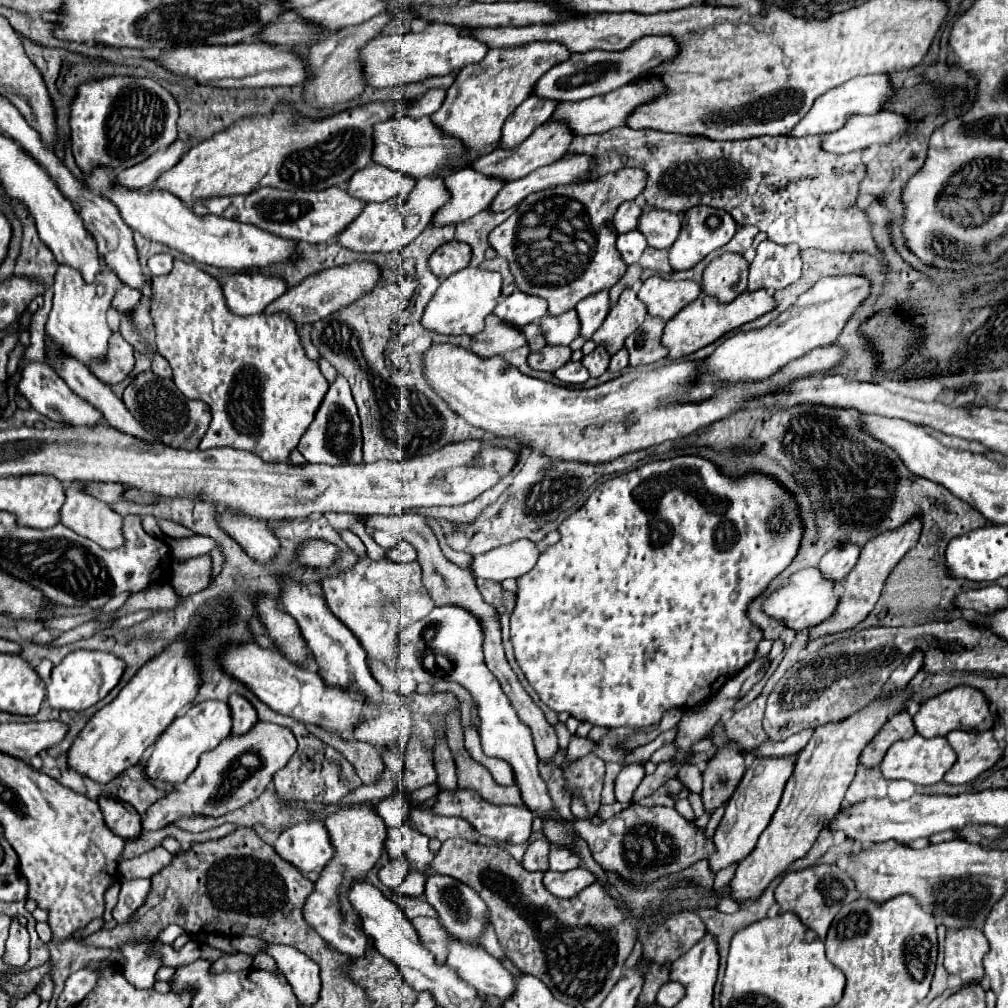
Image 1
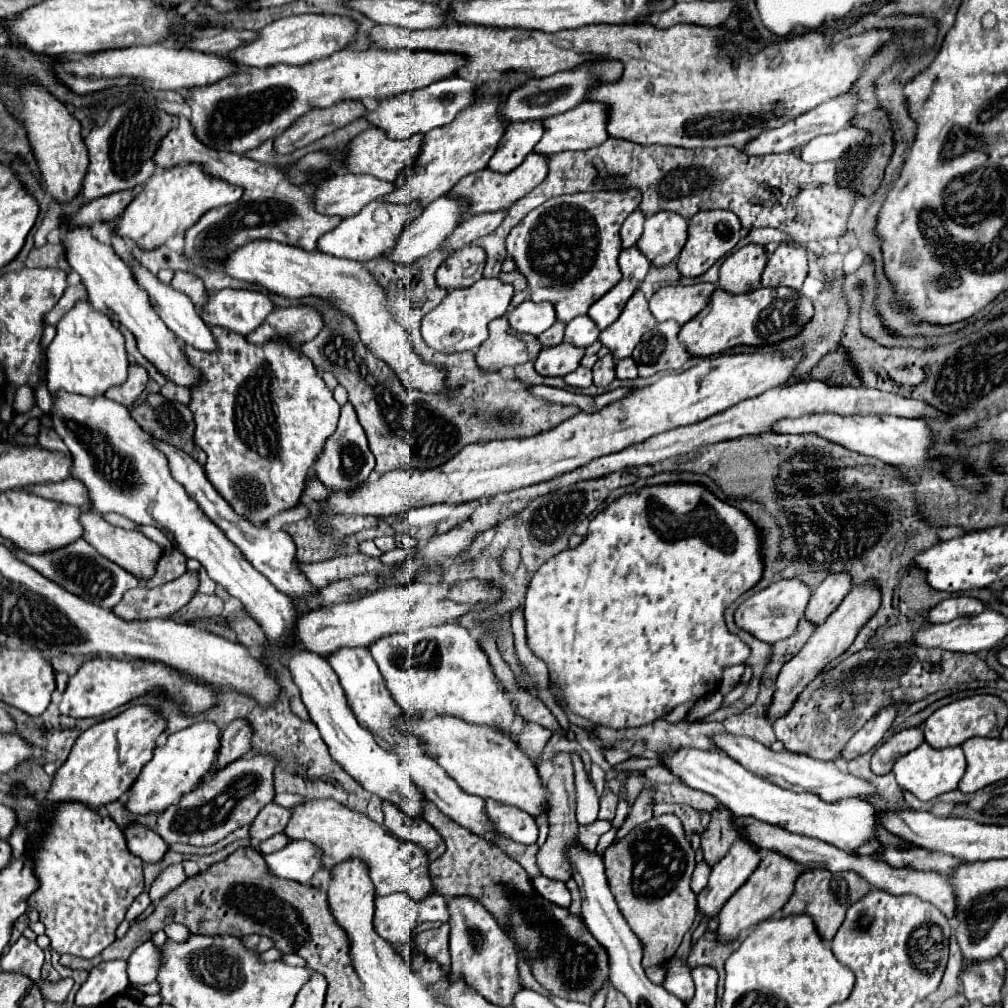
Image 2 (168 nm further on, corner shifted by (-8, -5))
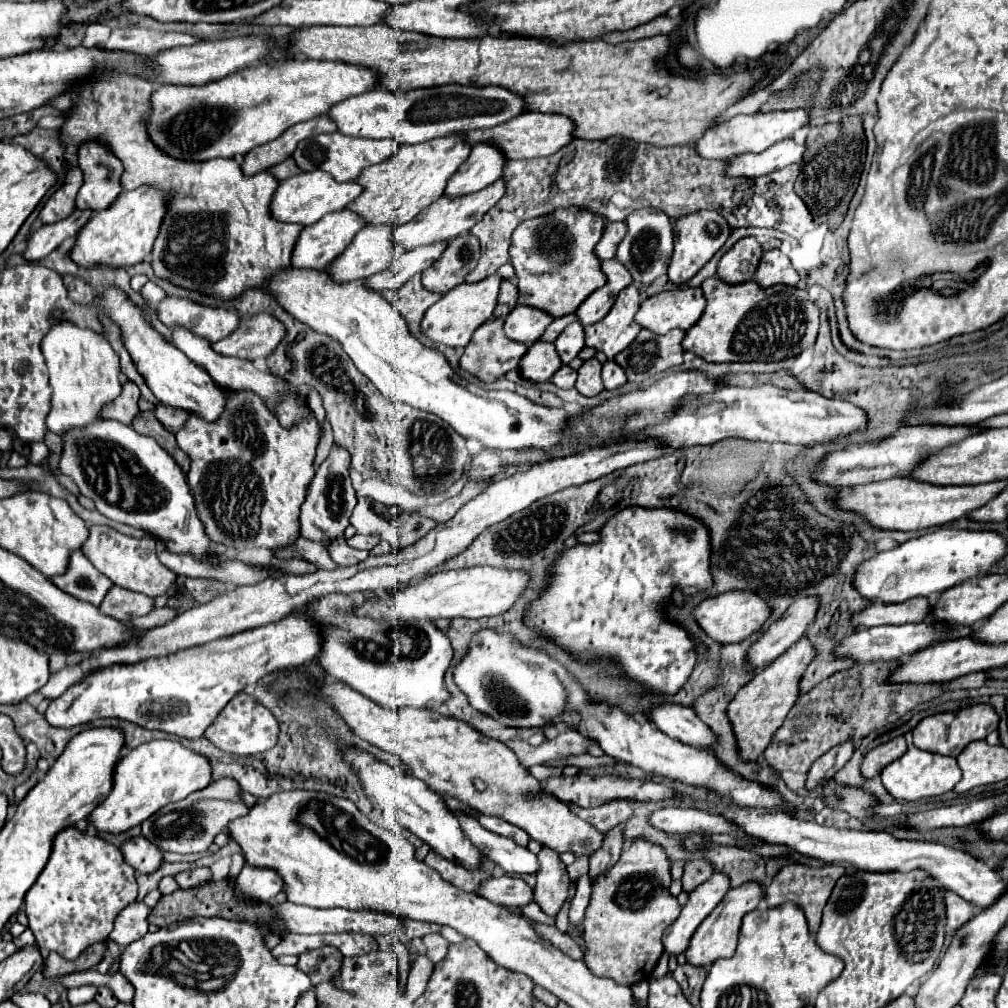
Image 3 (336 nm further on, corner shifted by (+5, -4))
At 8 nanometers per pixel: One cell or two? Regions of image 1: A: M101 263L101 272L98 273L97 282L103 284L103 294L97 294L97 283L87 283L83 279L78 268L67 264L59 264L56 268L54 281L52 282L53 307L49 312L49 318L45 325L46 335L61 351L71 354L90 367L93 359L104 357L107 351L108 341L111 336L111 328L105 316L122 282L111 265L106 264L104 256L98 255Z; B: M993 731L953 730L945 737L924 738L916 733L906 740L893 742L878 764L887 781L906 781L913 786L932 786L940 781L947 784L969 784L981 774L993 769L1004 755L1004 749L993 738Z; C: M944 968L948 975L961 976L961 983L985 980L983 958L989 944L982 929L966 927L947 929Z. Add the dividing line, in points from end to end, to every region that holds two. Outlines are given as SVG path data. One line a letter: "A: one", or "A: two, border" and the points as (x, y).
A: one
B: two, border (944, 737), (954, 751), (955, 758), (950, 768), (943, 775), (943, 780)
C: one

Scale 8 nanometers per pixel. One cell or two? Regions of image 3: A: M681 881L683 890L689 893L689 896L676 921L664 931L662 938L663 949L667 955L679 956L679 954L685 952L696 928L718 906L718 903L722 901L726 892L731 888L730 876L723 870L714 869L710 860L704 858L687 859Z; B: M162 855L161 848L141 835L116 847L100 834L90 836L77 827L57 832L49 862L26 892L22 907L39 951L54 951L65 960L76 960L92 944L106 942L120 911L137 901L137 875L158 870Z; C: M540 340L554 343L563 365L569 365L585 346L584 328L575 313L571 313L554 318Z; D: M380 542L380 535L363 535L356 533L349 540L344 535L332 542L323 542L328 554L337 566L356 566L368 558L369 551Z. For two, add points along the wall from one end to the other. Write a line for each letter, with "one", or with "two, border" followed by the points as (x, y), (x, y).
A: two, border (715, 869), (708, 879), (700, 883), (689, 893)
B: two, border (119, 847), (121, 856), (138, 873)
C: two, border (576, 319), (557, 336), (554, 342)
D: two, border (346, 540), (352, 547), (368, 551)

